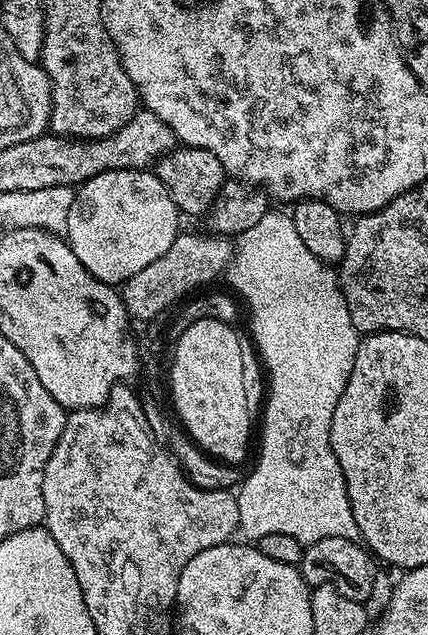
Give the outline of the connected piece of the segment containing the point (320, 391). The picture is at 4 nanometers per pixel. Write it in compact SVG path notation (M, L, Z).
M268 212L260 216L260 224L237 235L232 250L228 275L234 285L233 293L242 302L246 301L250 309L254 342L270 373L270 399L266 402L266 415L262 418L262 451L258 454L254 471L245 475L236 494L238 524L241 533L246 533L250 540L263 538L272 532L296 536L296 540L304 544L324 540L328 536L359 537L348 500L346 481L340 472L336 452L332 452L330 425L332 412L354 367L360 335L348 316L339 275L330 270L333 269L329 265L304 248L289 213Z

